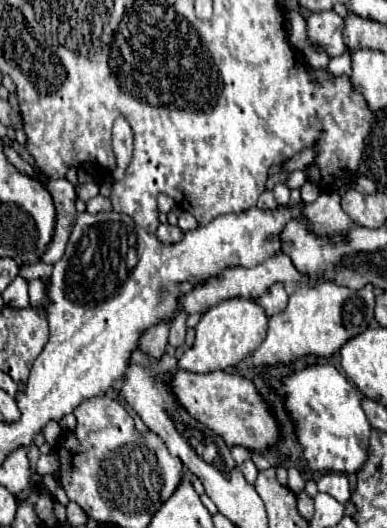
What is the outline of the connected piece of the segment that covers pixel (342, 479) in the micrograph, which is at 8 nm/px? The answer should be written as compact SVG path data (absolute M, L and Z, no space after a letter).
M336 472L322 474L316 480L316 484L318 484L320 492L326 492L326 494L334 496L342 504L346 504L350 500L350 486L348 486L348 478L344 474L336 474Z

